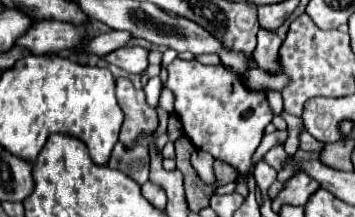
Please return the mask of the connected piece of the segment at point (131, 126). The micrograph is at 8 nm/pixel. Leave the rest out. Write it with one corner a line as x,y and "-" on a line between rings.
117,78
117,102
121,106
121,110
125,112
125,122
121,126
121,132
119,132
119,140
129,148
133,144
133,140
139,136
139,134
149,134
157,128
157,112
153,112
147,102
145,102
145,94
143,90
135,90
131,80
127,78

